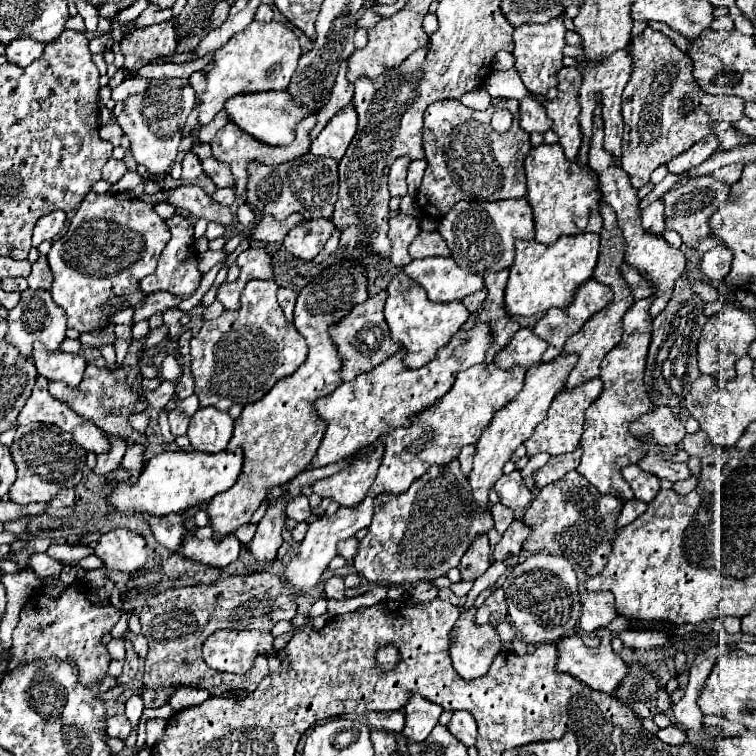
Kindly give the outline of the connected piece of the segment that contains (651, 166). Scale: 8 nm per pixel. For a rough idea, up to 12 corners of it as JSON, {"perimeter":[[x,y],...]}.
{"perimeter":[[633,36],[623,90],[623,170],[633,188],[713,122],[737,96],[705,94],[667,36]]}

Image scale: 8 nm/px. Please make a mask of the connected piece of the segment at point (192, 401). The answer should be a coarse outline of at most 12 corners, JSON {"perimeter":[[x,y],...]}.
{"perimeter":[[195,394],[177,400],[169,400],[167,408],[183,408],[189,416],[199,410]]}

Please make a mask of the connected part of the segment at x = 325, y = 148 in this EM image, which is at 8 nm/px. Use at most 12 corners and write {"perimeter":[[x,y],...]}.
{"perimeter":[[349,102],[311,144],[315,156],[341,160],[355,132]]}

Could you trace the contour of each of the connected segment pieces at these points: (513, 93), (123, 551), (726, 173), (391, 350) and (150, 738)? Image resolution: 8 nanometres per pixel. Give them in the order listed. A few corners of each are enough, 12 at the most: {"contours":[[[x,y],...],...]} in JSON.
{"contours":[[[515,68],[493,70],[485,80],[491,98],[521,100],[525,90]],[[115,528],[99,538],[95,556],[107,570],[133,572],[145,564],[139,534]],[[743,162],[729,164],[717,172],[715,178],[725,184],[735,184],[741,178]],[[385,292],[331,330],[343,382],[401,348],[383,318]],[[161,718],[147,722],[147,746],[153,748],[165,732]]]}

